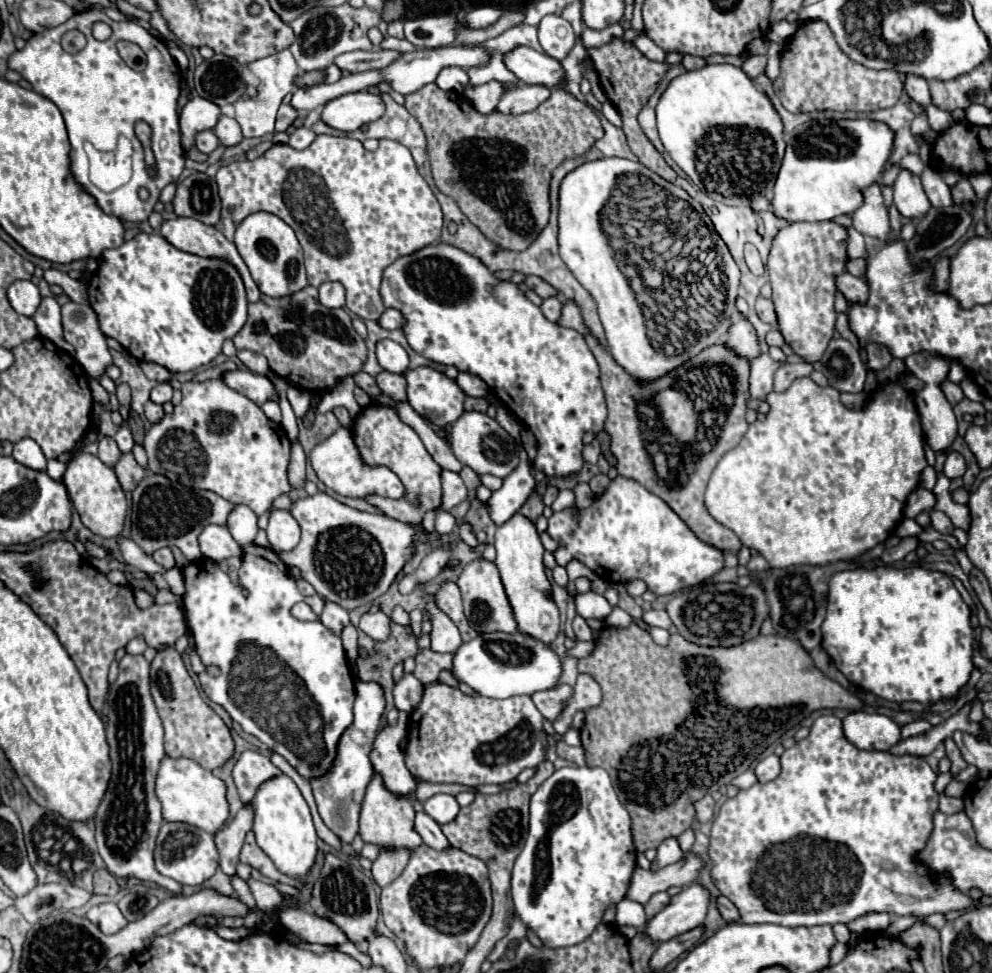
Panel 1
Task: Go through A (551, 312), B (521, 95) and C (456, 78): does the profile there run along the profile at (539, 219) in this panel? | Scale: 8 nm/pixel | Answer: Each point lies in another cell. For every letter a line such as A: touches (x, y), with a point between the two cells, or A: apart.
A: apart
B: touches (525, 112)
C: touches (447, 90)

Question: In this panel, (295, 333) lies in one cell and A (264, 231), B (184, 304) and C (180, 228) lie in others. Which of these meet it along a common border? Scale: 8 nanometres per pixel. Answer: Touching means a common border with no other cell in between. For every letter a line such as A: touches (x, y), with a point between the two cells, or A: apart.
A: touches (283, 296)
B: touches (245, 321)
C: touches (256, 301)

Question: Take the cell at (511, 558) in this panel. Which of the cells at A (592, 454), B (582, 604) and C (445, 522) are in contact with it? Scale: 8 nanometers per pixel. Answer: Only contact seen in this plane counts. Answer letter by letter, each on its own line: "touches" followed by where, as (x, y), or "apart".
A: apart
B: apart
C: apart

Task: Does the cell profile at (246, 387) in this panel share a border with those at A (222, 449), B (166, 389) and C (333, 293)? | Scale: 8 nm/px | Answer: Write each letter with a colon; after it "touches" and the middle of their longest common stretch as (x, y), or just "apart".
A: touches (241, 392)
B: apart
C: apart

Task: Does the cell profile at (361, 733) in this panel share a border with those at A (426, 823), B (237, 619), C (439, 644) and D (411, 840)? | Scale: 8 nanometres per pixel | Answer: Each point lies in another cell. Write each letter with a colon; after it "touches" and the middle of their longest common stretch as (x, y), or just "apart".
A: apart
B: touches (341, 735)
C: apart
D: touches (361, 804)

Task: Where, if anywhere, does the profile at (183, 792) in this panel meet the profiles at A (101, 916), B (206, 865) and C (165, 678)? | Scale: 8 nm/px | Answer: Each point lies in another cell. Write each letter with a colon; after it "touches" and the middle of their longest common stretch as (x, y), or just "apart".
A: apart
B: touches (192, 825)
C: touches (191, 760)

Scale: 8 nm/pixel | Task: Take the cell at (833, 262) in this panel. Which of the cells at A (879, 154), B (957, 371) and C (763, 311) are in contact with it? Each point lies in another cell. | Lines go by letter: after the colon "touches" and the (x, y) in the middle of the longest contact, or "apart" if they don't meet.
A: touches (809, 221)
B: apart
C: touches (775, 312)

